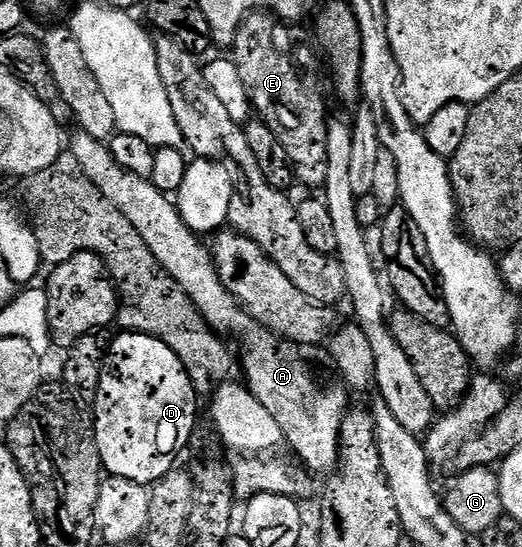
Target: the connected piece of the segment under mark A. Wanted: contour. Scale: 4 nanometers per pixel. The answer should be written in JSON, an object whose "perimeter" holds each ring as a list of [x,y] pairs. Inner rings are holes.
{"perimeter":[[[79,130],[73,132],[70,155],[78,158],[78,166],[82,166],[82,174],[86,174],[86,178],[90,178],[90,182],[94,182],[94,186],[98,186],[98,190],[102,190],[105,200],[110,201],[122,214],[126,214],[126,222],[130,222],[136,239],[146,242],[146,246],[150,246],[150,254],[154,254],[154,258],[158,258],[158,262],[166,270],[166,274],[170,274],[170,278],[174,278],[174,282],[178,282],[178,286],[182,286],[182,290],[194,302],[209,326],[222,337],[236,336],[237,342],[240,343],[238,356],[242,361],[242,372],[244,368],[245,378],[243,377],[243,379],[246,381],[246,386],[252,391],[254,398],[258,398],[258,402],[262,402],[262,406],[266,406],[266,410],[270,410],[274,422],[278,422],[278,426],[282,426],[285,441],[289,445],[292,443],[292,448],[296,451],[297,457],[295,456],[295,459],[309,473],[335,473],[340,463],[340,427],[344,422],[344,415],[350,410],[349,389],[347,387],[344,387],[345,389],[339,388],[336,384],[330,385],[329,388],[323,388],[316,381],[311,366],[304,361],[304,356],[300,353],[303,352],[301,345],[293,344],[283,336],[276,335],[269,328],[263,328],[254,317],[249,316],[241,308],[239,302],[234,298],[234,294],[230,294],[230,290],[222,282],[216,269],[216,263],[212,261],[209,245],[203,244],[200,241],[203,239],[197,233],[192,232],[190,226],[186,226],[186,222],[180,217],[175,203],[162,190],[158,190],[158,186],[154,186],[151,180],[138,178],[138,174],[130,174],[130,170],[118,166],[118,162],[114,162],[114,154],[110,154],[105,141],[90,138],[90,134]]]}

